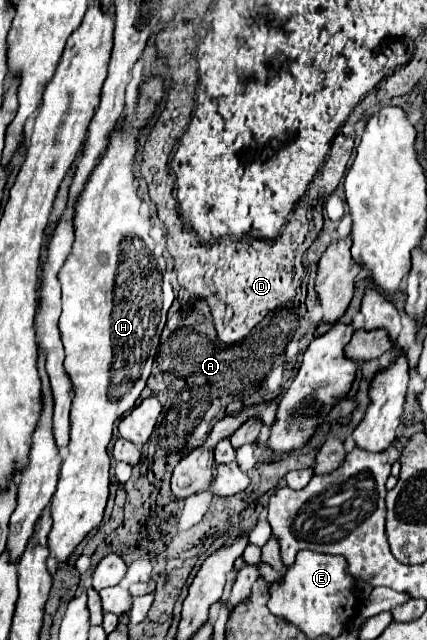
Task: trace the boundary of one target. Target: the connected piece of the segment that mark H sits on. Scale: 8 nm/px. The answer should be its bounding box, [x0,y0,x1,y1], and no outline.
[48,76,174,562]

